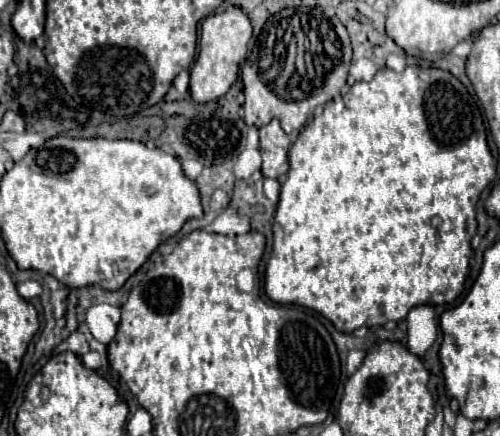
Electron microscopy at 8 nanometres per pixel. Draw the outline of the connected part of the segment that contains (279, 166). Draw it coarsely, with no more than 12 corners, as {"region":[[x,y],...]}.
{"region":[[276,118],[260,128],[262,174],[288,172],[290,138]]}

